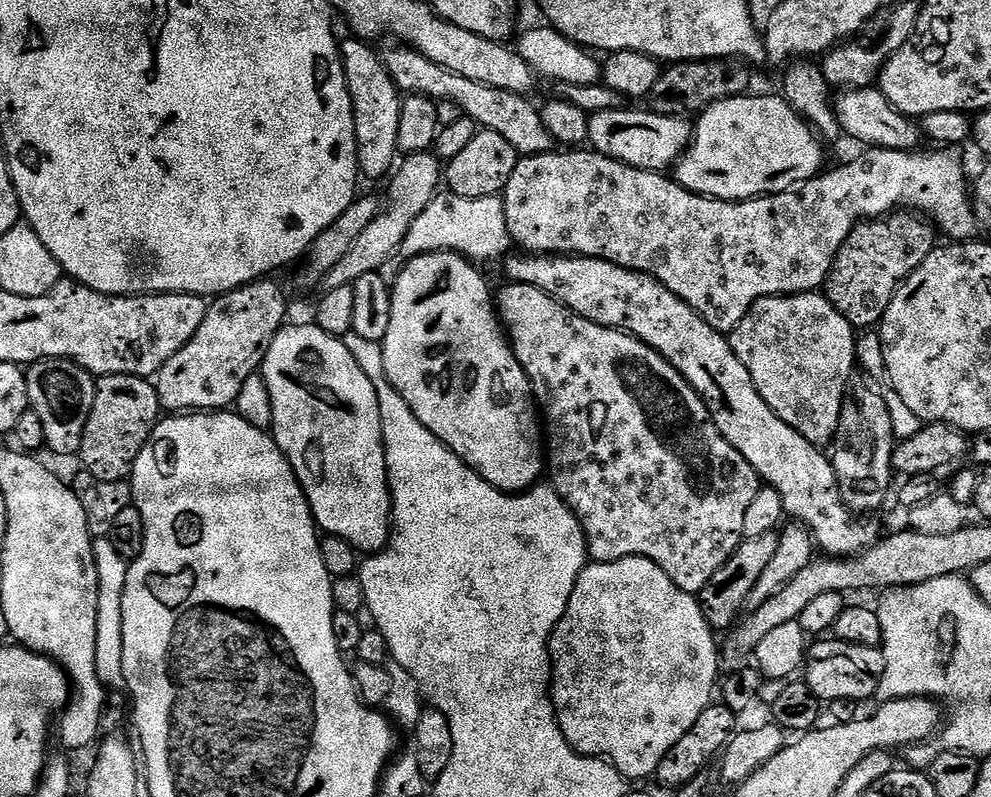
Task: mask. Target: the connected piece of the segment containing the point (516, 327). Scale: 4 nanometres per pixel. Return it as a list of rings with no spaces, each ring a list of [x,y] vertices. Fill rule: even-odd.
[[[505,283],[505,288],[498,292],[498,315],[506,329],[506,335],[511,343],[514,354],[526,370],[528,381],[532,384],[533,397],[542,409],[542,420],[546,425],[546,472],[552,475],[551,487],[555,488],[558,495],[568,503],[573,514],[584,531],[588,543],[588,555],[595,563],[609,564],[620,560],[624,556],[637,556],[654,562],[678,586],[678,590],[698,594],[722,570],[722,566],[734,554],[734,550],[744,539],[742,522],[746,515],[746,506],[750,506],[754,494],[762,487],[760,475],[722,438],[718,426],[708,413],[706,402],[692,389],[690,382],[662,358],[650,346],[646,346],[629,332],[622,332],[619,328],[598,326],[598,322],[590,322],[578,314],[574,314],[565,304],[557,302],[553,296],[548,296],[529,284]]]

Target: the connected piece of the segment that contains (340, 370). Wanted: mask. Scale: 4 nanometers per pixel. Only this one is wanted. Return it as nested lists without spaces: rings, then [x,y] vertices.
[[[315,322],[292,324],[280,329],[270,342],[262,375],[274,406],[271,437],[290,462],[303,486],[312,516],[321,533],[342,538],[360,554],[382,552],[392,534],[392,491],[388,485],[386,450],[382,438],[382,414],[374,382],[366,378],[343,339],[326,334]]]

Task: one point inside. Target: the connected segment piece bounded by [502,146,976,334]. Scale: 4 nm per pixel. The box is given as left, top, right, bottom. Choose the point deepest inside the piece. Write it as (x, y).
(720, 256)

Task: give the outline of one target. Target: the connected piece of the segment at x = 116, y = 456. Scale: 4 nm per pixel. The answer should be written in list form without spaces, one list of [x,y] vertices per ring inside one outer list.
[[[126,374],[99,377],[94,394],[94,410],[90,410],[78,453],[78,460],[84,463],[81,464],[83,471],[104,482],[127,481],[138,454],[142,454],[161,419],[160,399],[151,379]]]

